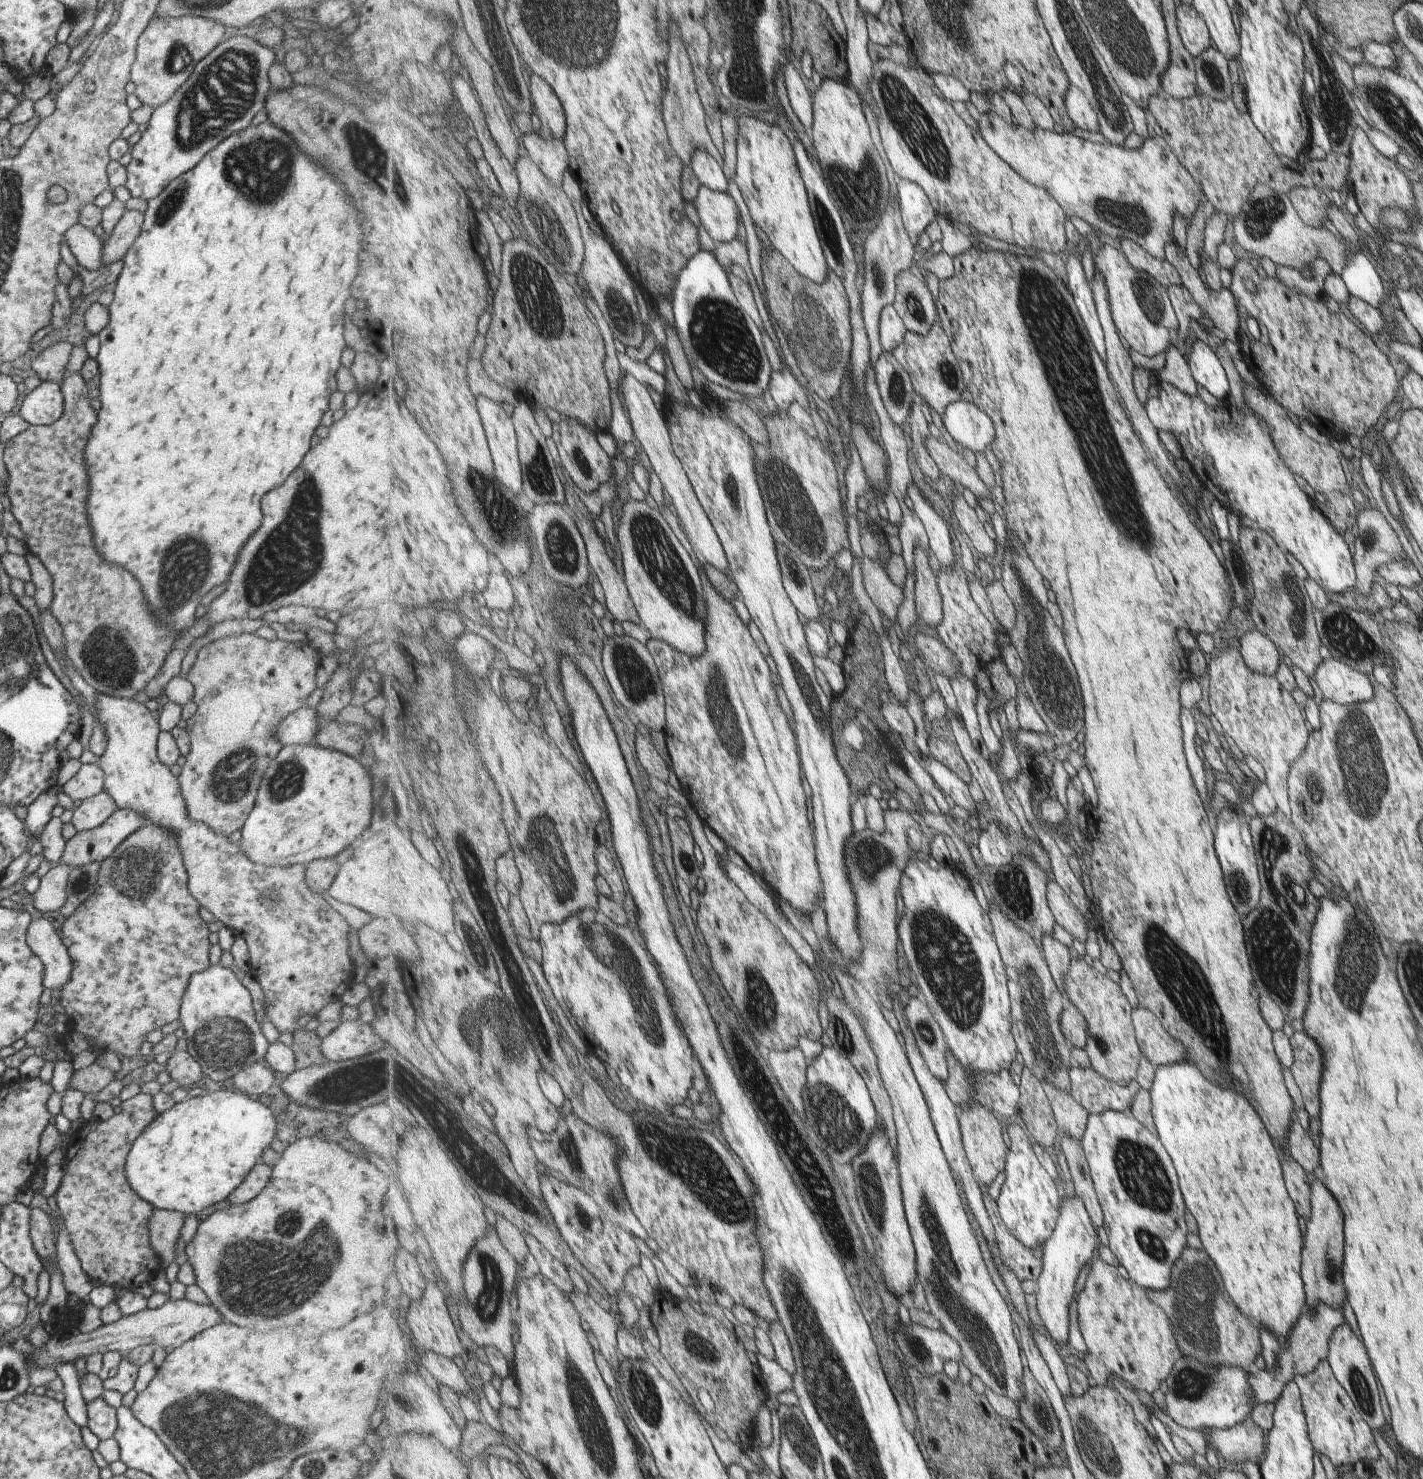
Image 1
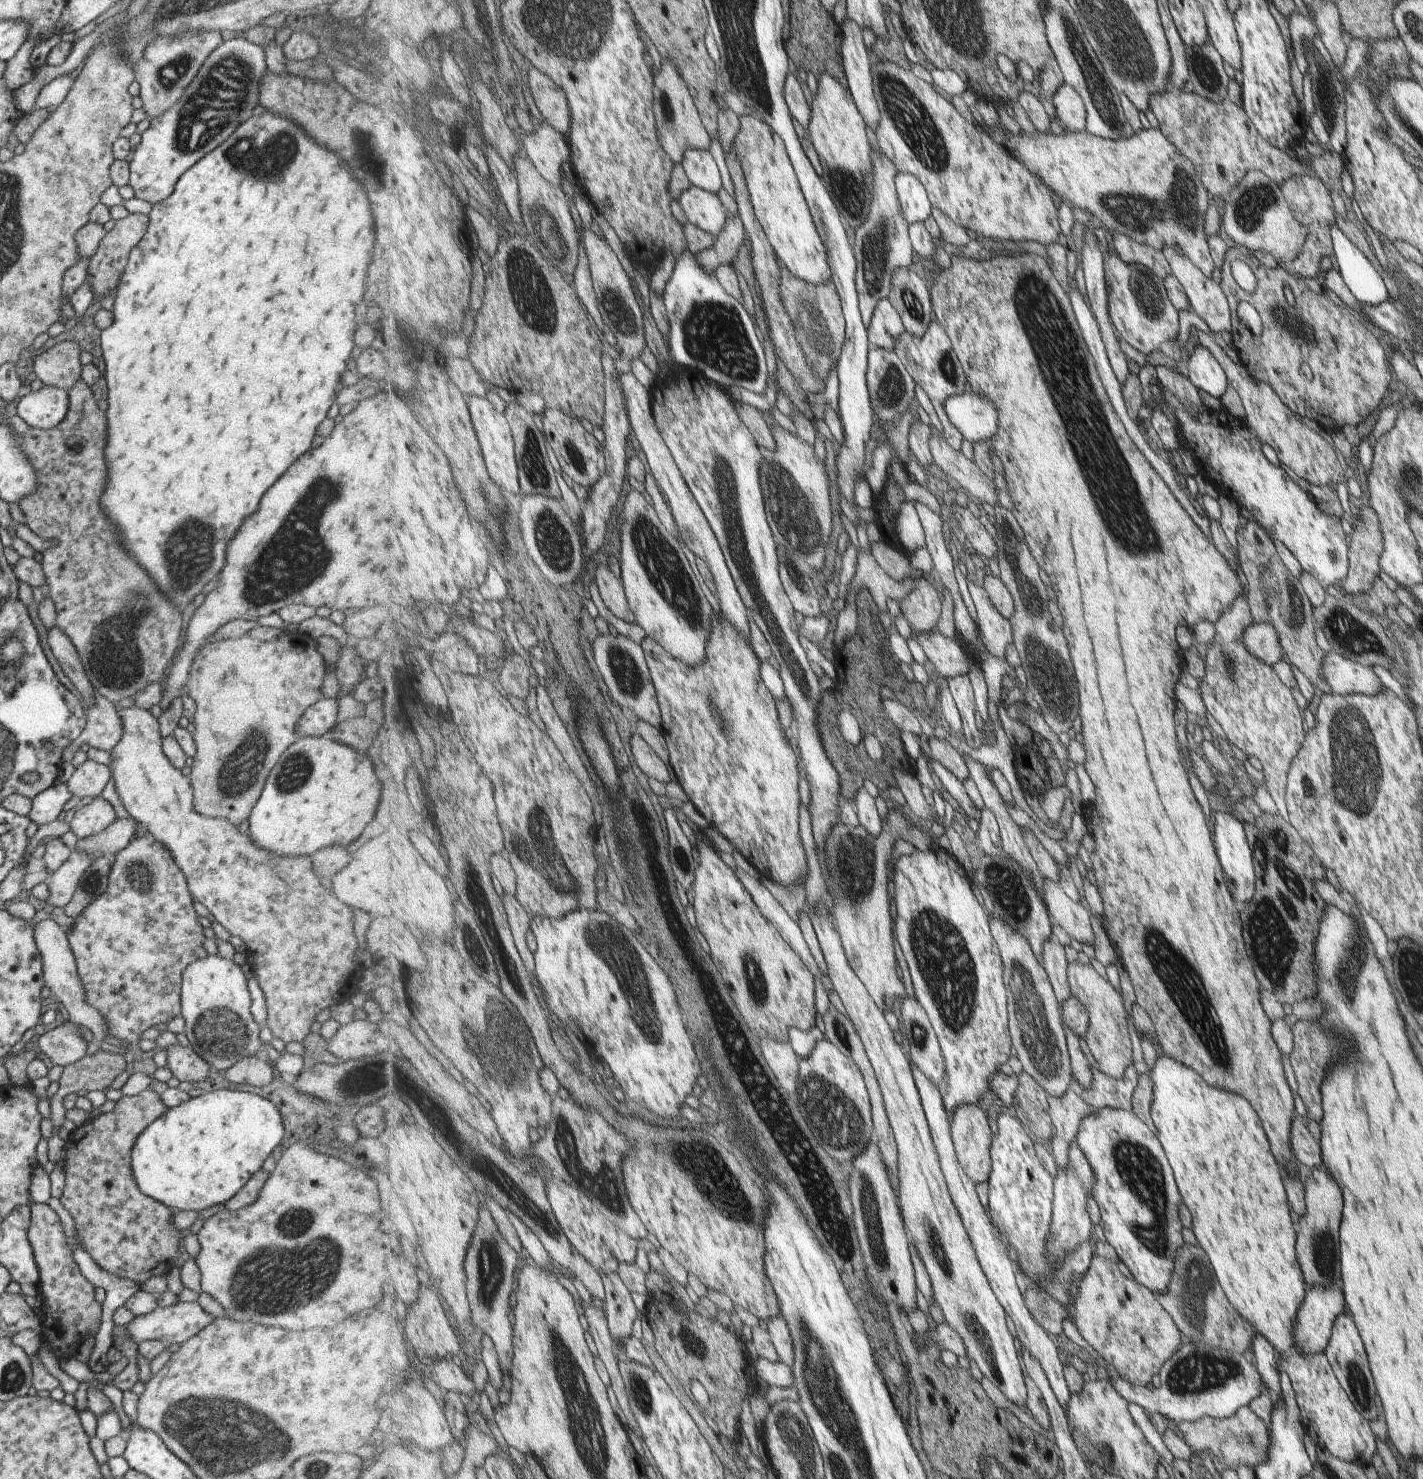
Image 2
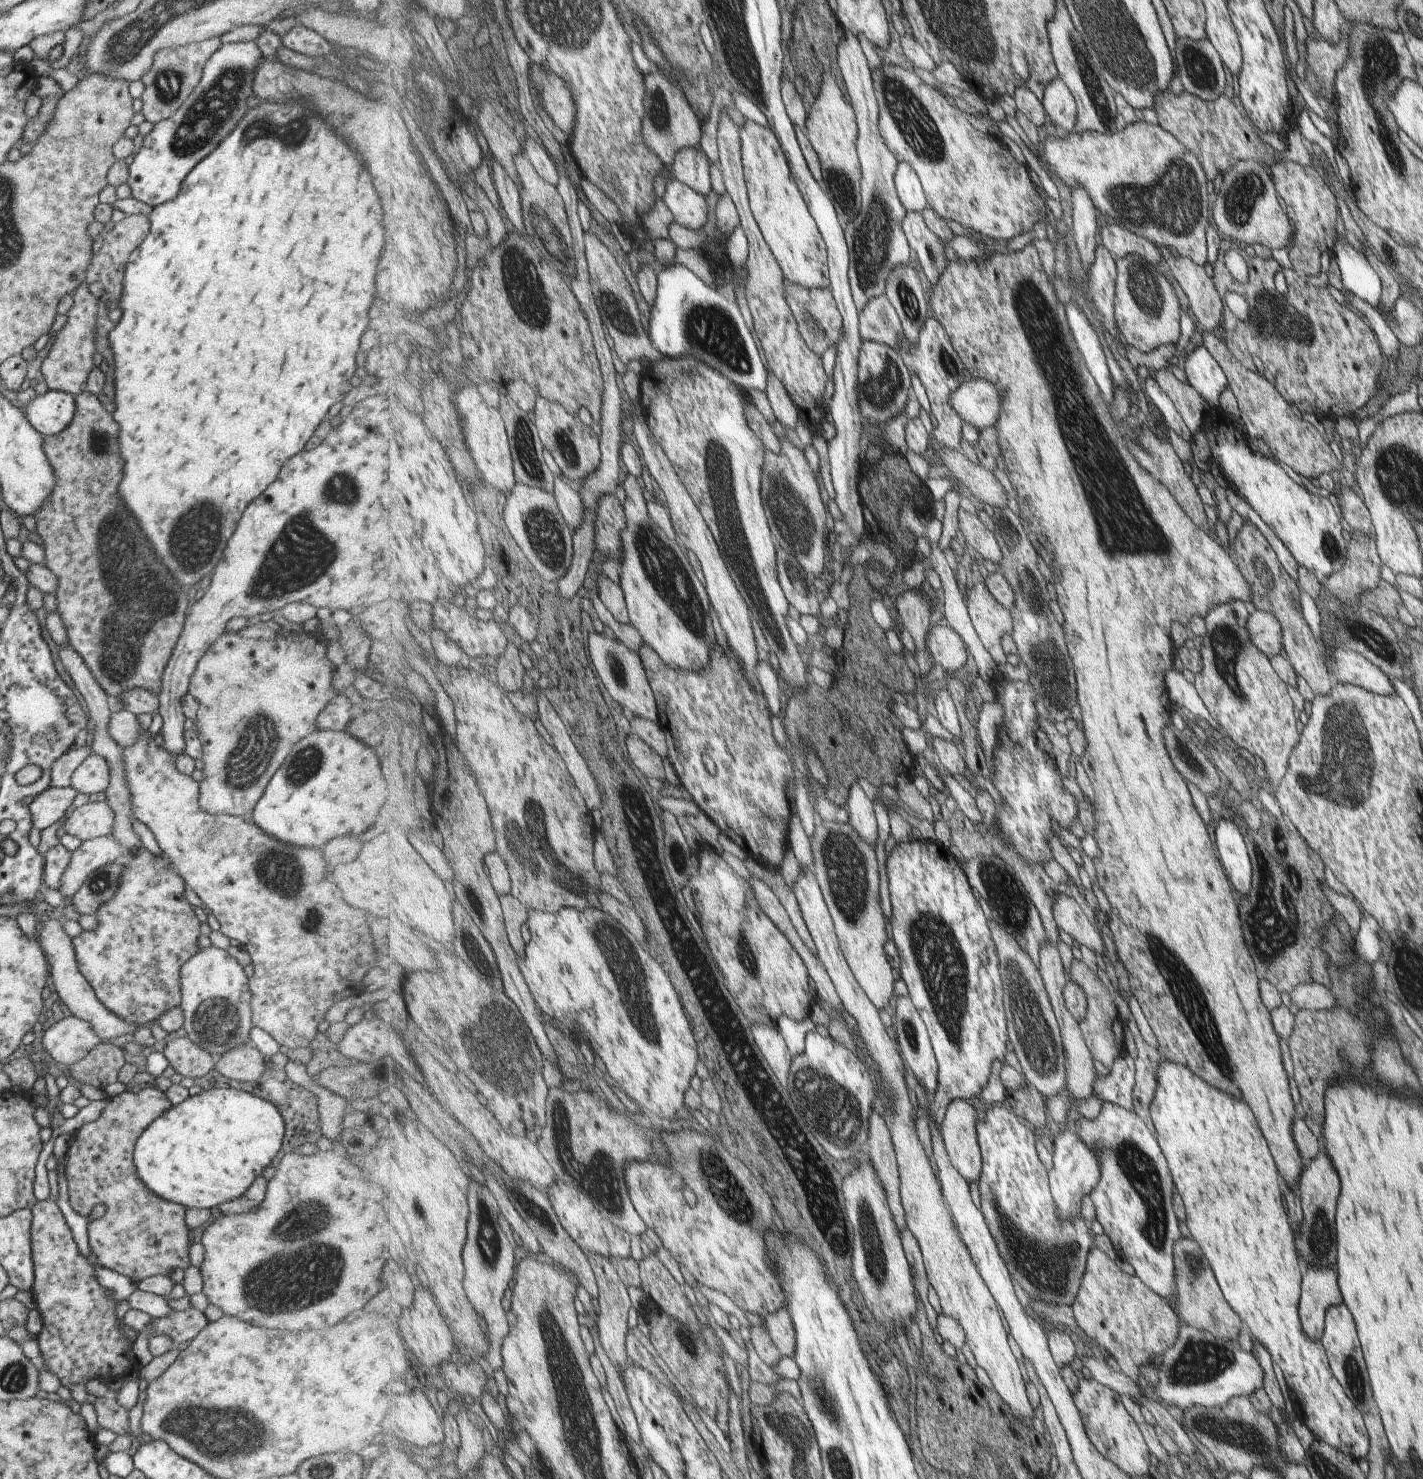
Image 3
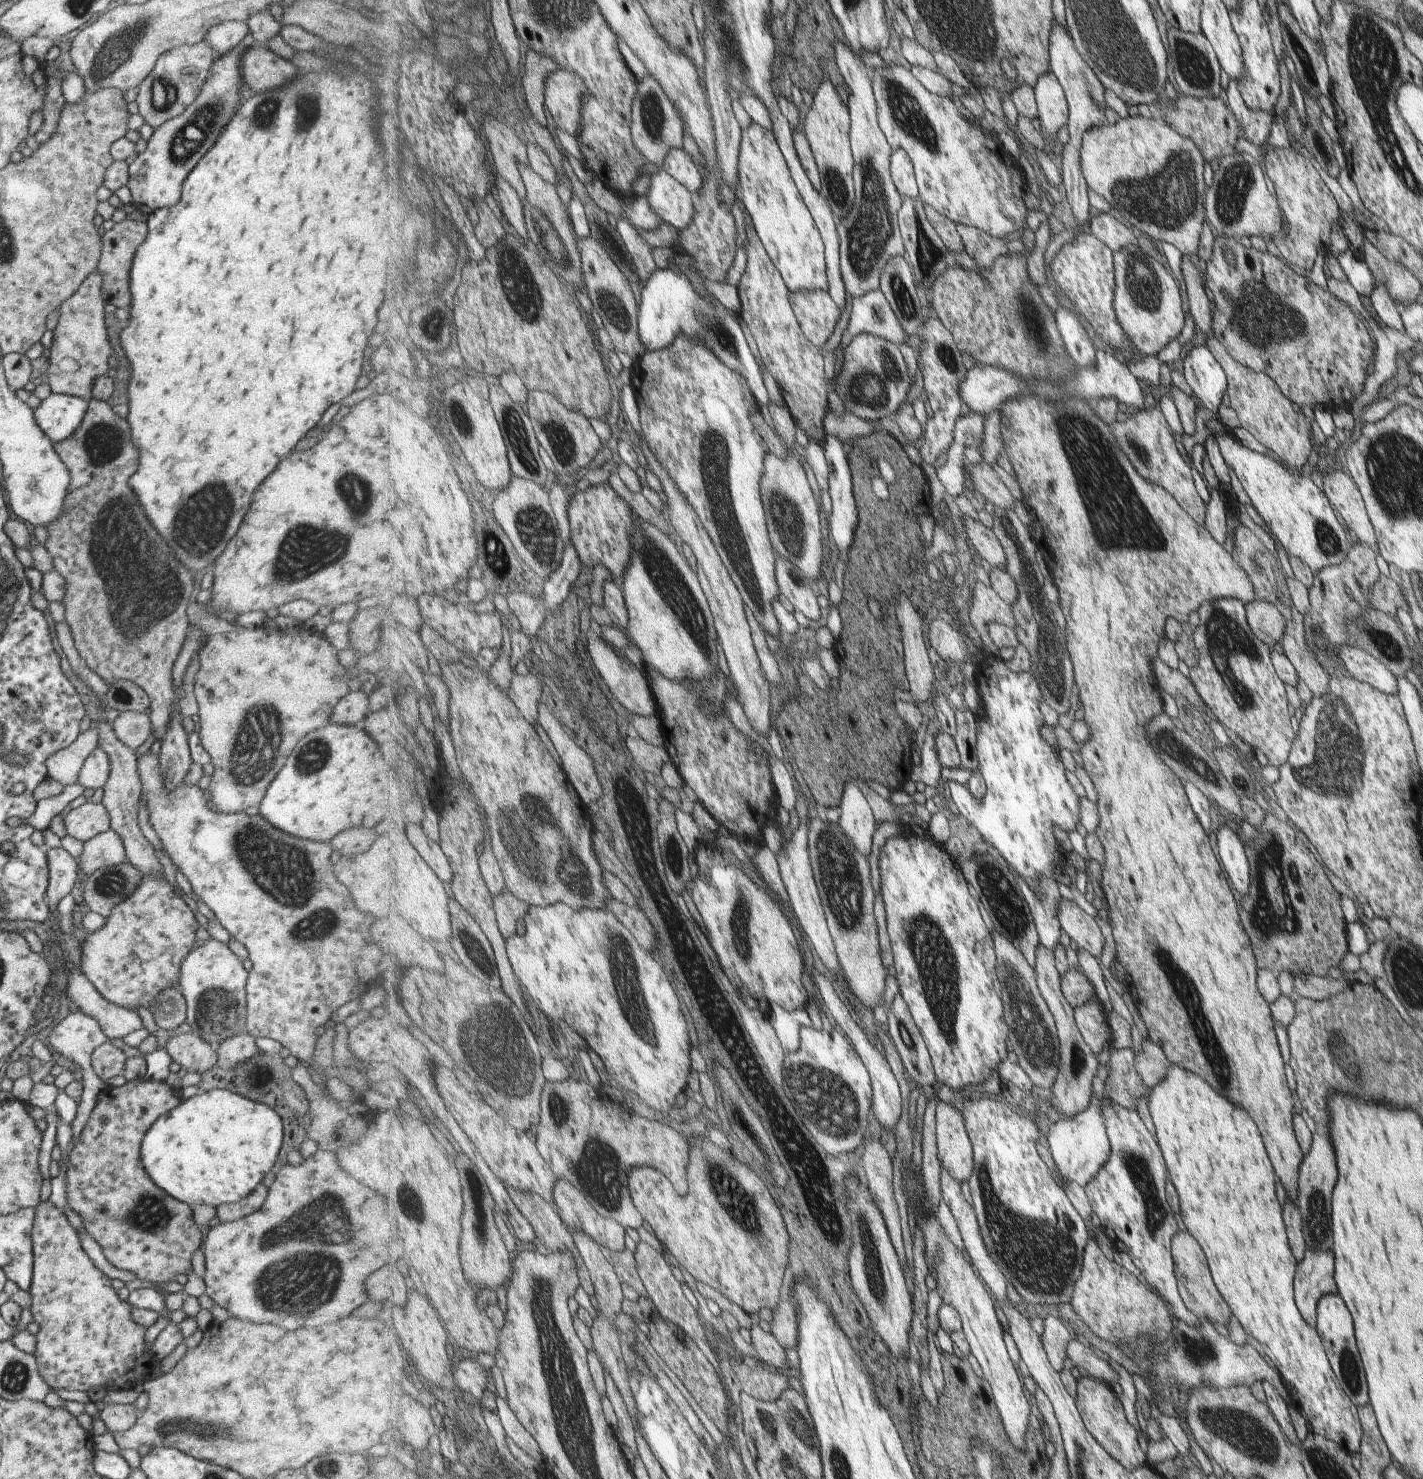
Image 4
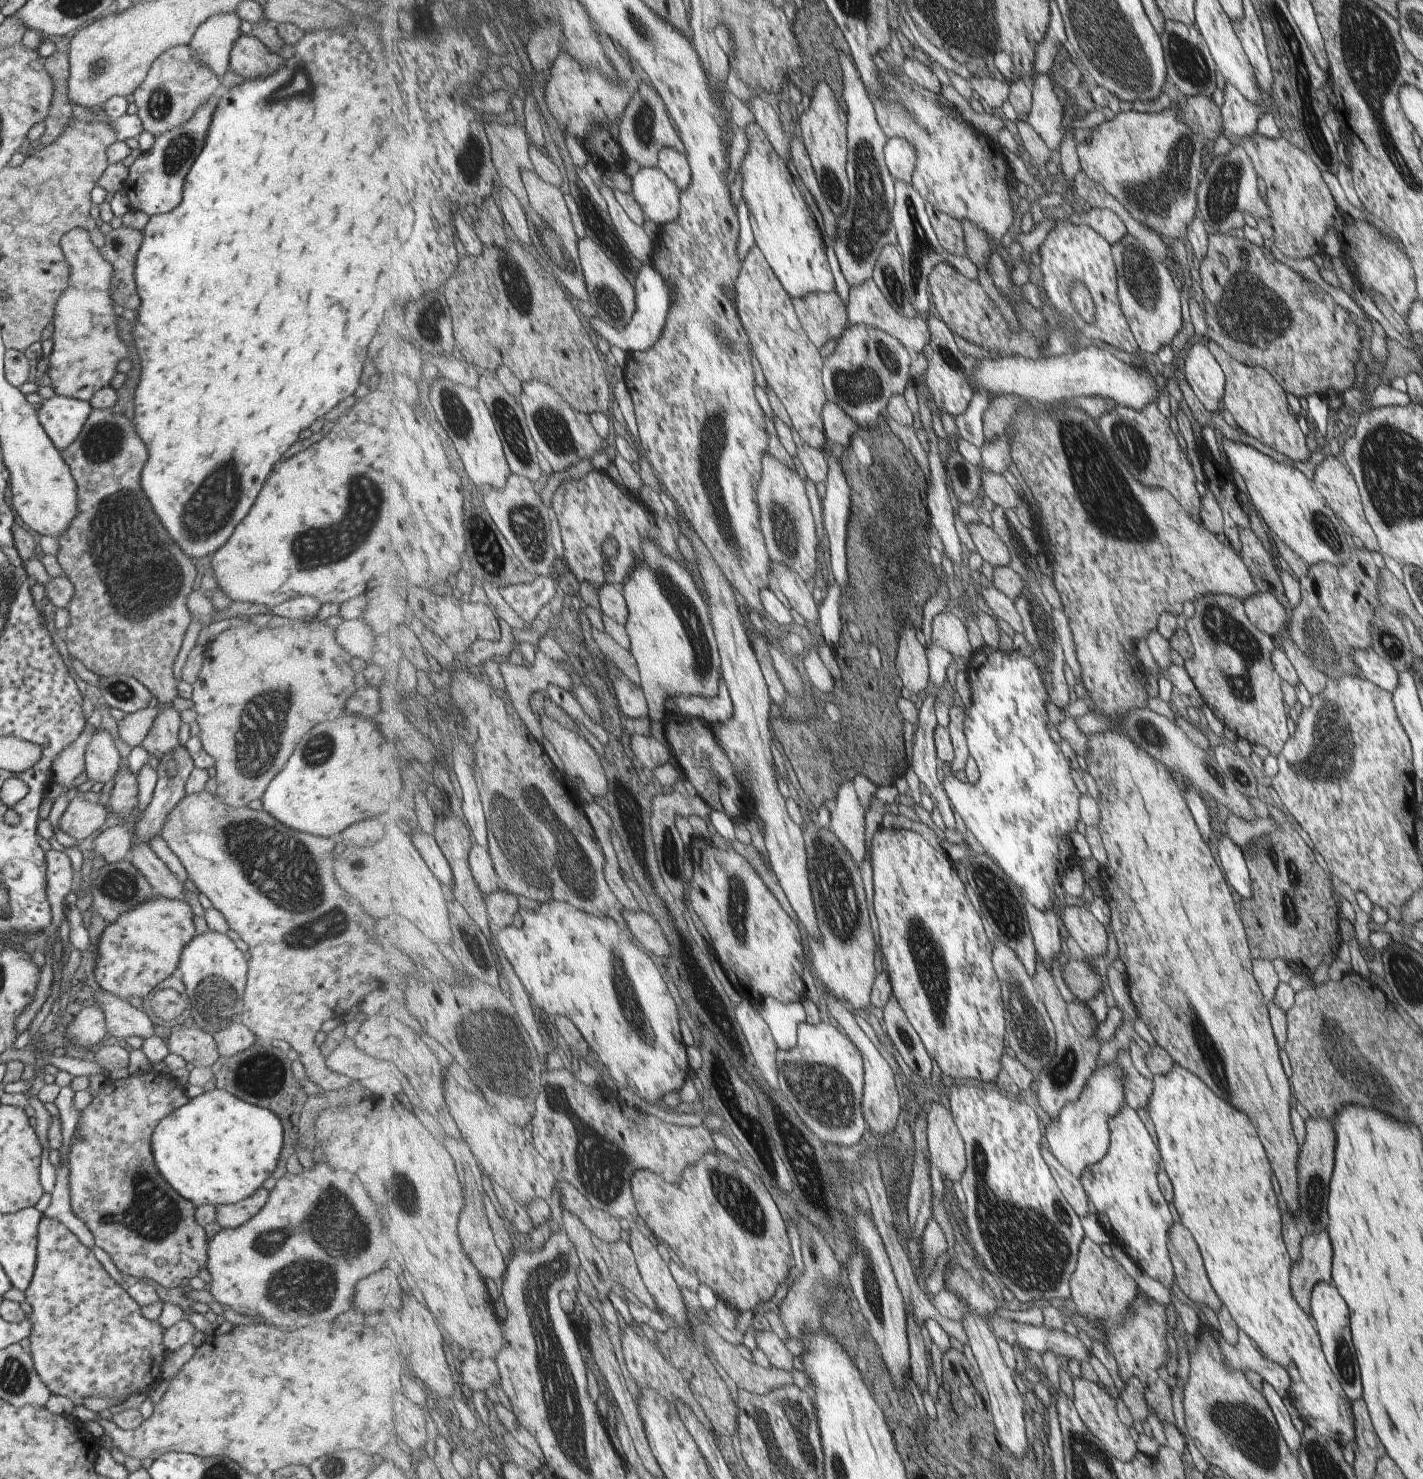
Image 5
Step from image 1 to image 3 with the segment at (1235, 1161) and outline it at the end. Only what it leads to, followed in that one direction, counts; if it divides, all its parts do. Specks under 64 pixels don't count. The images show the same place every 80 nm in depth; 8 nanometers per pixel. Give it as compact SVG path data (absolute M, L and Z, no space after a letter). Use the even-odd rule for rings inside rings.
M1161 1056L1155 1069L1155 1080L1156 1087L1149 1107L1150 1117L1156 1125L1160 1148L1165 1160L1168 1160L1168 1169L1172 1172L1177 1192L1185 1206L1185 1224L1189 1234L1203 1250L1224 1299L1243 1321L1251 1338L1267 1349L1273 1364L1281 1369L1290 1392L1294 1416L1305 1424L1315 1440L1331 1445L1356 1461L1365 1459L1369 1442L1361 1413L1345 1396L1332 1375L1323 1345L1319 1341L1309 1340L1300 1324L1302 1278L1297 1264L1298 1254L1293 1250L1293 1234L1281 1202L1278 1170L1275 1170L1276 1164L1269 1156L1255 1116L1245 1101L1215 1090L1185 1065L1173 1063L1164 1056Z

